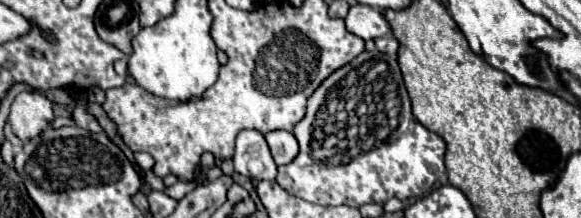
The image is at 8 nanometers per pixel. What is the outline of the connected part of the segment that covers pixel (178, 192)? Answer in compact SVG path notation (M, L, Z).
M193 180L193 182L187 182L187 184L183 184L183 182L177 182L177 184L169 186L169 188L165 188L163 192L165 192L167 196L175 198L175 200L181 200L181 198L183 198L187 192L191 192L195 186L197 186L197 184L195 184L195 180Z

